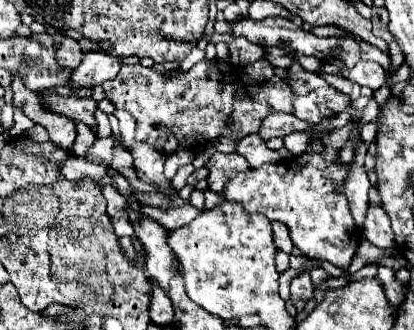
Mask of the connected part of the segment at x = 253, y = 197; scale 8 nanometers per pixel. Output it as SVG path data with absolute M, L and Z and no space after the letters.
M345 125L341 129L335 129L333 133L325 135L325 151L323 153L303 153L297 155L293 161L283 161L283 163L267 163L259 169L249 169L245 173L237 173L225 187L223 197L229 201L237 201L243 205L245 211L249 213L263 213L269 221L281 221L289 227L293 245L301 249L303 255L315 257L315 259L325 259L333 263L335 267L347 269L351 265L351 259L359 247L359 227L355 225L355 219L349 211L347 197L343 193L345 177L347 177L347 167L339 165L339 149L341 145L347 143L351 133L351 125Z

